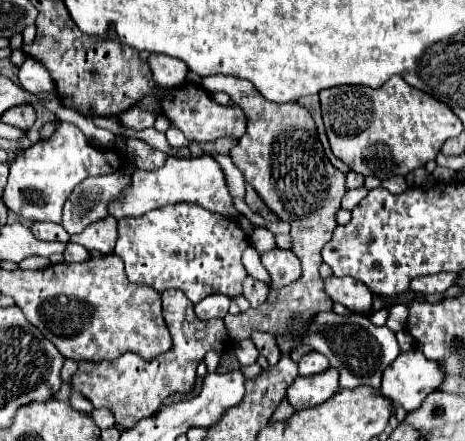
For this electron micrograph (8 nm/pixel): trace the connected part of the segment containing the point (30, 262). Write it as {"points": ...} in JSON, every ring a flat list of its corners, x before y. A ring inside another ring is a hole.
{"points":[[28,257,20,263,20,269,44,269,48,265,50,265,50,261,44,257]]}

